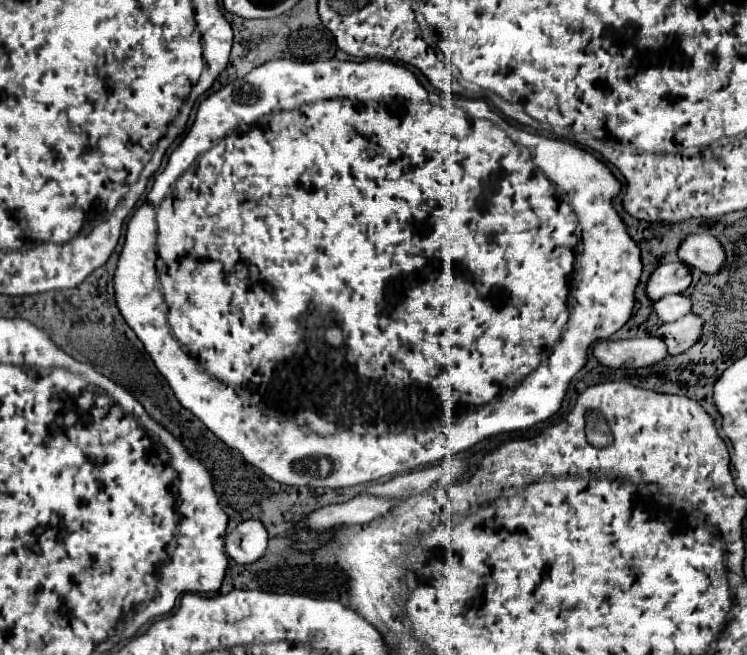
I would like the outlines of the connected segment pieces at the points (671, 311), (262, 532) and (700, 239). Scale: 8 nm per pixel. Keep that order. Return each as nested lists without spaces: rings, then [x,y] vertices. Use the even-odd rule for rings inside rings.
[[[684,294],[664,296],[654,302],[654,310],[662,322],[674,322],[692,312],[692,300]]]
[[[258,520],[242,522],[228,538],[226,552],[236,564],[252,564],[266,552],[268,532]]]
[[[690,234],[678,248],[678,256],[690,268],[698,268],[704,274],[718,274],[726,262],[722,244],[708,234]]]

